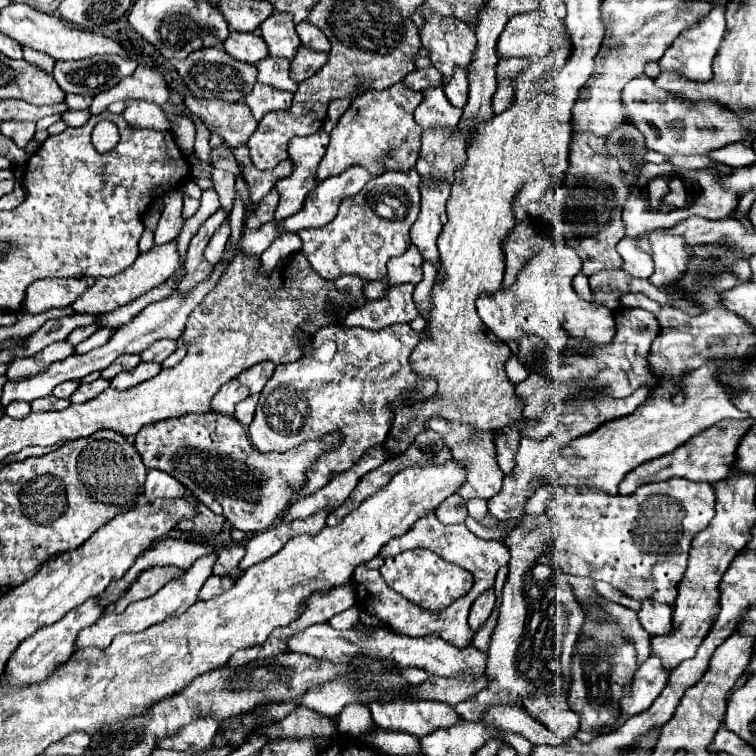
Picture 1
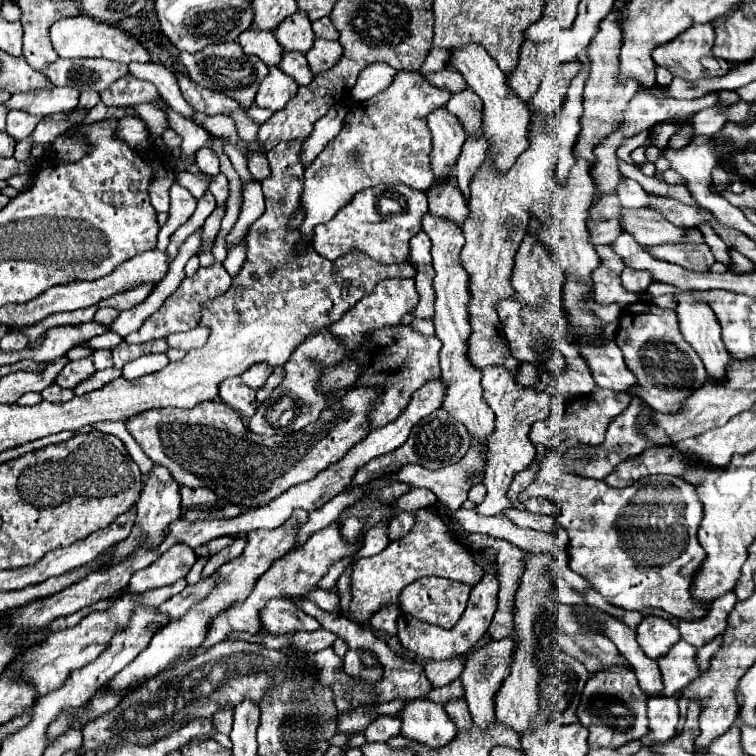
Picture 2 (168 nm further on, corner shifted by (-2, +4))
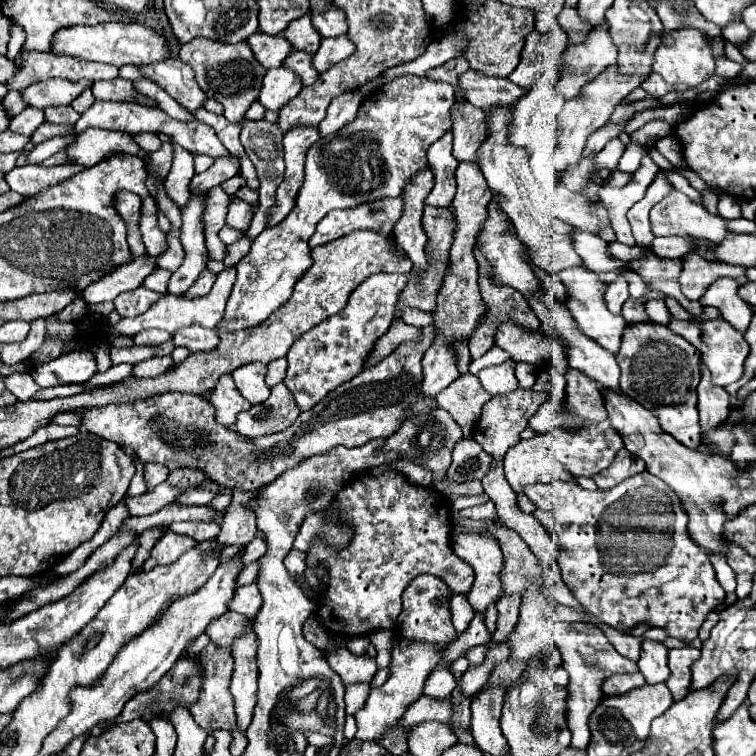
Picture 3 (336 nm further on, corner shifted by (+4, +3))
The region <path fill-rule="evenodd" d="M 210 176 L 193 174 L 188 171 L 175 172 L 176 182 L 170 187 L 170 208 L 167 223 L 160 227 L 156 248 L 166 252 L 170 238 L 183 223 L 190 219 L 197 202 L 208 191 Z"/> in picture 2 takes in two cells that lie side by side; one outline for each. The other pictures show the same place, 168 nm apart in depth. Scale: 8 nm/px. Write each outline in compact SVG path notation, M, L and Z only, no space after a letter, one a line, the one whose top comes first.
M188 171L175 172L176 183L187 189L195 200L199 200L206 191L210 183L210 176L206 174L193 174Z
M176 182L171 184L169 217L167 217L167 223L160 227L159 234L157 234L156 248L159 251L166 252L171 236L183 223L185 224L190 219L195 211L197 202L198 200L195 200L191 193L184 189L182 185Z

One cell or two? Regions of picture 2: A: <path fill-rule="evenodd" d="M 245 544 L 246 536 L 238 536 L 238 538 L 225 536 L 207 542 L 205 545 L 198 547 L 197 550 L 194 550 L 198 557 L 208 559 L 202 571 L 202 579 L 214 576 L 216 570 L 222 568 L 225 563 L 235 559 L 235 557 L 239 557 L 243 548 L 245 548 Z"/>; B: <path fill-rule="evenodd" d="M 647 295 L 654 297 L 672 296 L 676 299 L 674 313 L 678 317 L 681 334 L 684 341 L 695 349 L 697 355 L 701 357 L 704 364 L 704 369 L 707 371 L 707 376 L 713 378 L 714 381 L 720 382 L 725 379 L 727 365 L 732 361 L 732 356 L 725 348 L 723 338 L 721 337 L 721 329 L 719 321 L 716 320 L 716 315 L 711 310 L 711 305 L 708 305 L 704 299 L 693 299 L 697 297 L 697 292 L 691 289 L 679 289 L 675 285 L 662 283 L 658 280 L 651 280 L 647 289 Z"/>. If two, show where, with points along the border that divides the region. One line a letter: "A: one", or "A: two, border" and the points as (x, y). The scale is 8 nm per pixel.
A: two, border (234, 538), (230, 544), (220, 549), (208, 560)
B: one

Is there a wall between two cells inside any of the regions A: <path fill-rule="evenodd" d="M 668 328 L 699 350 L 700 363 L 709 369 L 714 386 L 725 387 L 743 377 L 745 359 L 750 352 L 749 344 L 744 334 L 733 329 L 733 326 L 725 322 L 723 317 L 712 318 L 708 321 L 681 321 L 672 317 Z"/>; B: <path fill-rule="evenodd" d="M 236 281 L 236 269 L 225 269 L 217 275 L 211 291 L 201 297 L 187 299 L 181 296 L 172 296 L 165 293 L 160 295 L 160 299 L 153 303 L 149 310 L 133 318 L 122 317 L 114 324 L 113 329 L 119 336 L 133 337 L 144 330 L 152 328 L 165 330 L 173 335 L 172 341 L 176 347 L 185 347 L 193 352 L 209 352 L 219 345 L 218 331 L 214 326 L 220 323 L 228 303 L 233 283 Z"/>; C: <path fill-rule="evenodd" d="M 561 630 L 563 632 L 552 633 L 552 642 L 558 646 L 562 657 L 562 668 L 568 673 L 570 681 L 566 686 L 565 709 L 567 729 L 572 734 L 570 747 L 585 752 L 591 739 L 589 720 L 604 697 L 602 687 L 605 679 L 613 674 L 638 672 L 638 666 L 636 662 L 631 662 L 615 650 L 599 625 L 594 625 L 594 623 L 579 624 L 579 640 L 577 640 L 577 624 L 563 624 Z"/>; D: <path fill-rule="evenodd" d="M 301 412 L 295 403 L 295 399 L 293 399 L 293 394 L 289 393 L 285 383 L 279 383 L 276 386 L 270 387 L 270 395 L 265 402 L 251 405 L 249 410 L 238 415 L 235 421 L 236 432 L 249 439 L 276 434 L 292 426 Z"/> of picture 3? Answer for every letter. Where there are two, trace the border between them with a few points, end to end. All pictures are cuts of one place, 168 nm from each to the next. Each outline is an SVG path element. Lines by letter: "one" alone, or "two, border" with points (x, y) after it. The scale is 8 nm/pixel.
A: one
B: two, border (213, 329), (192, 324), (180, 328), (173, 335)
C: one
D: one

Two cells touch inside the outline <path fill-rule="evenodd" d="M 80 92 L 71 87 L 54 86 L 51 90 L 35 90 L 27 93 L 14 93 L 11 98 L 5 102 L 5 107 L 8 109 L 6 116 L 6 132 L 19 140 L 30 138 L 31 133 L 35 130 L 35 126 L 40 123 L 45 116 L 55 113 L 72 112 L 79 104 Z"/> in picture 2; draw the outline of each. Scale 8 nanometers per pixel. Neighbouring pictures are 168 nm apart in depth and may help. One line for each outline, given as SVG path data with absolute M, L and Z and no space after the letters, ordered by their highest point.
M54 86L51 90L14 93L5 102L8 110L20 110L45 118L55 113L72 112L79 104L80 92L71 87Z
M8 110L6 116L6 132L19 140L30 138L31 133L35 130L35 126L40 123L42 117L31 115L30 113L20 110Z

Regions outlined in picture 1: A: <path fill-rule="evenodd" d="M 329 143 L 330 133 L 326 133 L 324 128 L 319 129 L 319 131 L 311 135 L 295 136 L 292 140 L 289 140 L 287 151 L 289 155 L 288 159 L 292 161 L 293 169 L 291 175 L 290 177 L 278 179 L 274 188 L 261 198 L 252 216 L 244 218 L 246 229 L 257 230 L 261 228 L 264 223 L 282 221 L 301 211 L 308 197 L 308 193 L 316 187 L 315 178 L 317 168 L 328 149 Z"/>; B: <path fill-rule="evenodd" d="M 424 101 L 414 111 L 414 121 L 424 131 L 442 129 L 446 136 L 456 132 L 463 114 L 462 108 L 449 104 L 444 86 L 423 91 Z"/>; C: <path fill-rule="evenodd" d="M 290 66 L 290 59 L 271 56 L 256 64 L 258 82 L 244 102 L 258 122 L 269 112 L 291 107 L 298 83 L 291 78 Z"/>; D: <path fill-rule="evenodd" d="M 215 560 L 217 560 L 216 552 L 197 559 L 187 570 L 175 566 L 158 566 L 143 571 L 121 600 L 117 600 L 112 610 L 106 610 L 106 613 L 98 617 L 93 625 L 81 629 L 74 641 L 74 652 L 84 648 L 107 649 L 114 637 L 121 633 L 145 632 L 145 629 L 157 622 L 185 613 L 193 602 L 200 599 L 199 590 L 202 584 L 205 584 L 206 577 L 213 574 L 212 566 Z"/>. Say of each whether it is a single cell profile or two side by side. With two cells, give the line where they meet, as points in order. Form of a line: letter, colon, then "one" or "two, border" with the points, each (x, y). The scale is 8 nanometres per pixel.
A: two, border (273, 188), (279, 193), (279, 199), (273, 214), (275, 220)
B: one
C: two, border (257, 82), (263, 82), (276, 88), (293, 92)
D: two, border (185, 570), (180, 576), (170, 580), (151, 596), (129, 603), (120, 612), (113, 609)

